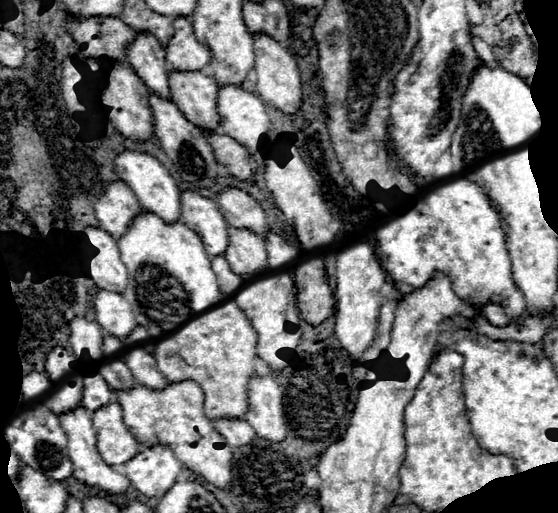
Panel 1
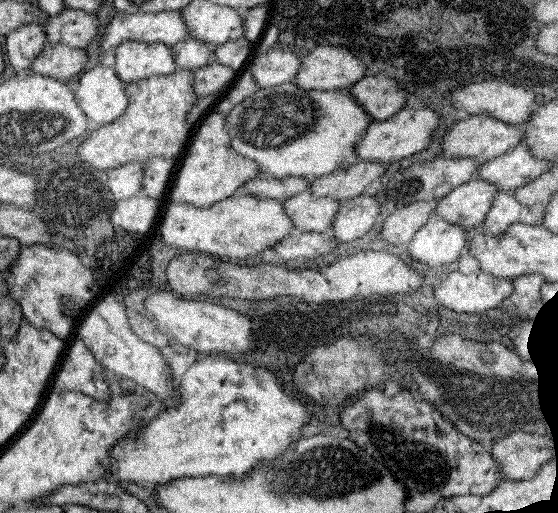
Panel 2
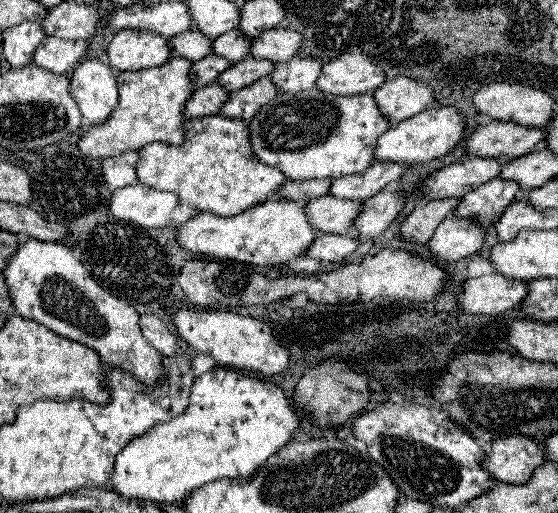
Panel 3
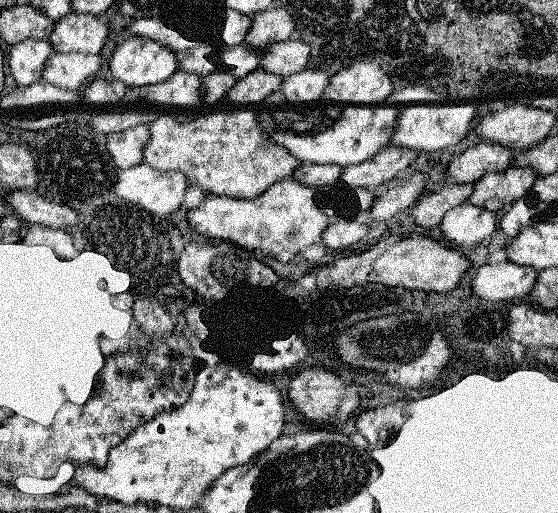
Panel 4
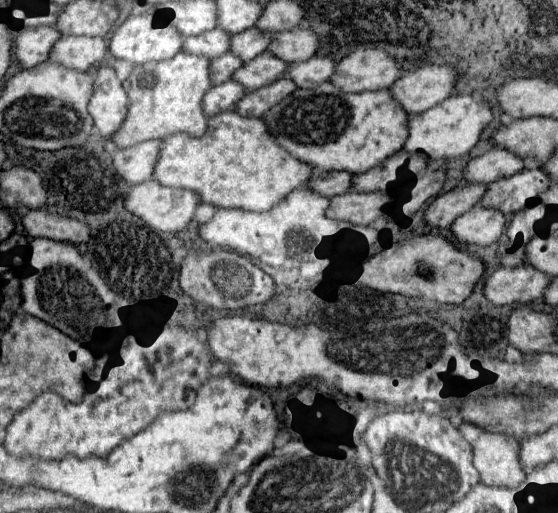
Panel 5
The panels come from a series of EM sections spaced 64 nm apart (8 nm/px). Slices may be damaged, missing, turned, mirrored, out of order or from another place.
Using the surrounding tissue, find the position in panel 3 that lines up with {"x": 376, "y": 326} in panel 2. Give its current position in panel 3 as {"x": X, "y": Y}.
{"x": 384, "y": 331}

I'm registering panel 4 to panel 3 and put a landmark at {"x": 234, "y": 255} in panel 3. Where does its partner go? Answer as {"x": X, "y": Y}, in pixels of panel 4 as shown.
{"x": 233, "y": 243}

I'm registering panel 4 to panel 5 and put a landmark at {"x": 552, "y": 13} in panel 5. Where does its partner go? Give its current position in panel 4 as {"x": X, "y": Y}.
{"x": 553, "y": 29}

